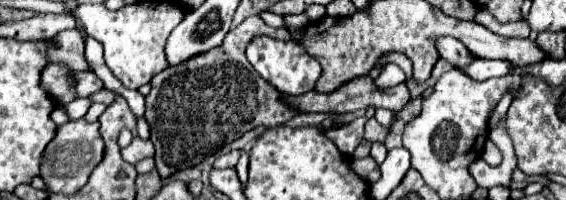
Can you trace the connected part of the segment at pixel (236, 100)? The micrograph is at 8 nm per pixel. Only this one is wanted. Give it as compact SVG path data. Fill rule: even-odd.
M250 16L226 34L222 46L194 56L194 68L166 68L152 78L144 118L152 128L150 140L156 148L154 160L162 178L200 164L256 126L274 128L296 114L280 100L280 92L274 92L246 60L244 50L258 36L288 40L290 32L286 28L270 28L260 16Z

